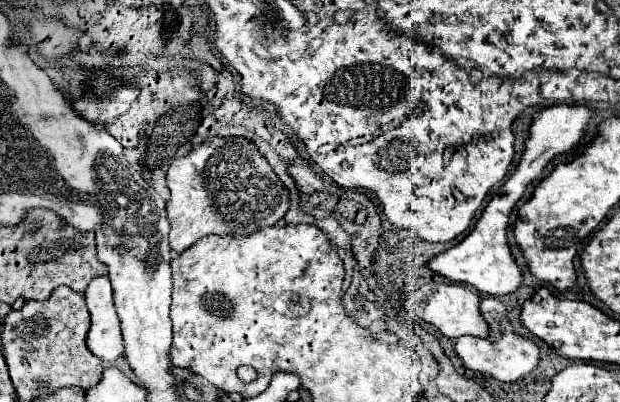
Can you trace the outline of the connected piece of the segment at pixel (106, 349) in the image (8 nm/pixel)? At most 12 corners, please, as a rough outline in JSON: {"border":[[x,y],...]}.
{"border":[[108,276],[86,292],[88,348],[104,362],[124,354]]}

